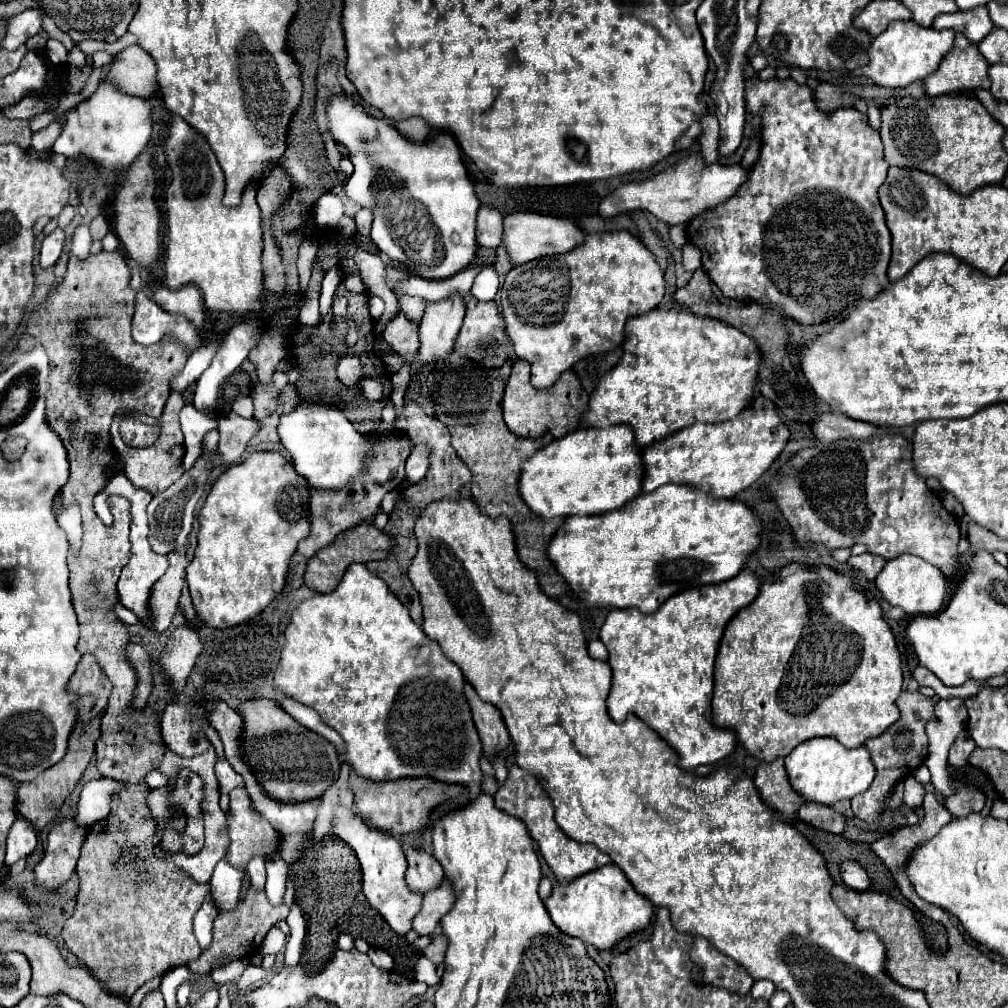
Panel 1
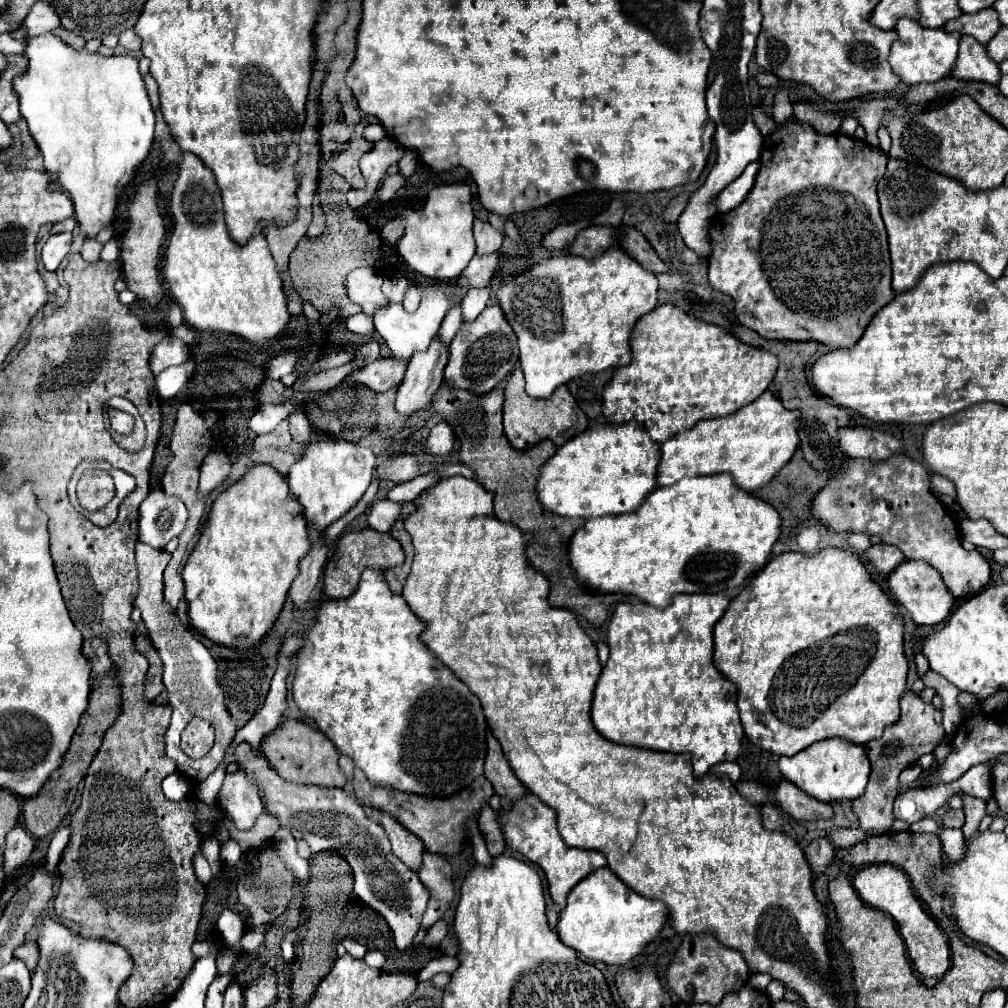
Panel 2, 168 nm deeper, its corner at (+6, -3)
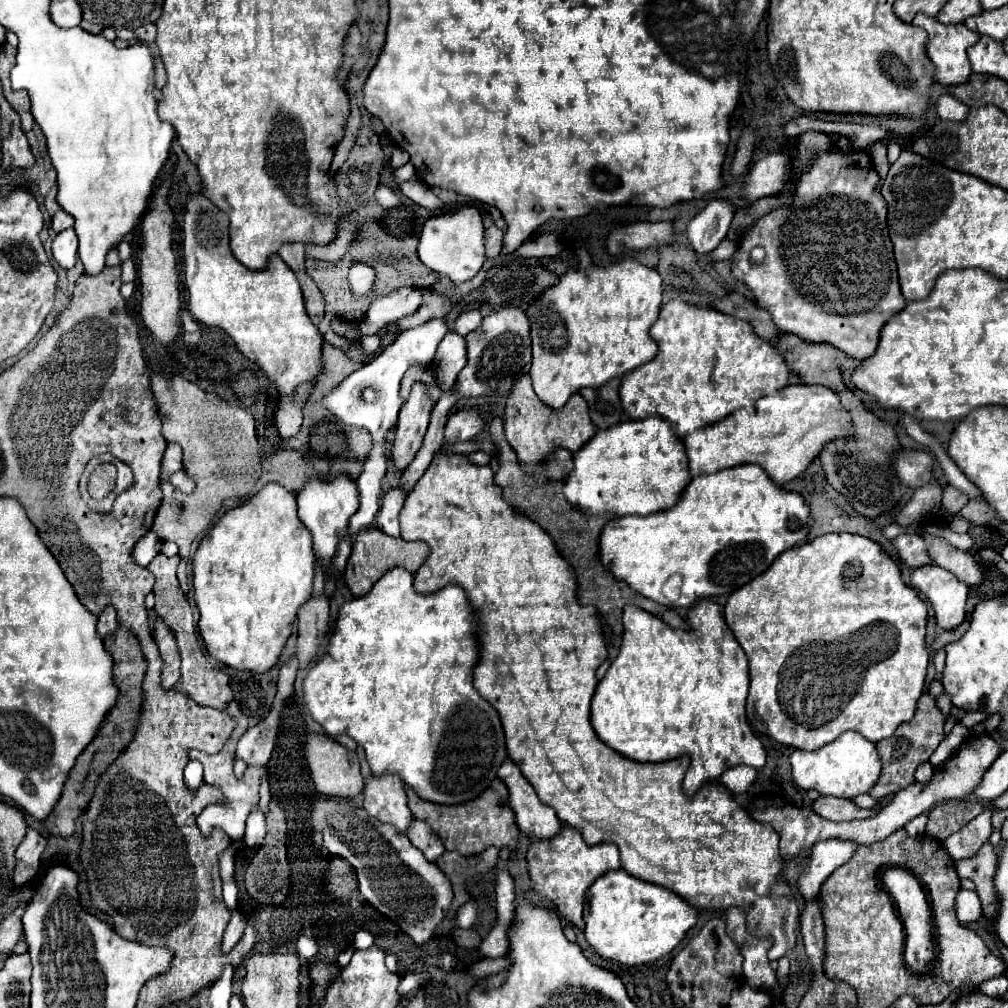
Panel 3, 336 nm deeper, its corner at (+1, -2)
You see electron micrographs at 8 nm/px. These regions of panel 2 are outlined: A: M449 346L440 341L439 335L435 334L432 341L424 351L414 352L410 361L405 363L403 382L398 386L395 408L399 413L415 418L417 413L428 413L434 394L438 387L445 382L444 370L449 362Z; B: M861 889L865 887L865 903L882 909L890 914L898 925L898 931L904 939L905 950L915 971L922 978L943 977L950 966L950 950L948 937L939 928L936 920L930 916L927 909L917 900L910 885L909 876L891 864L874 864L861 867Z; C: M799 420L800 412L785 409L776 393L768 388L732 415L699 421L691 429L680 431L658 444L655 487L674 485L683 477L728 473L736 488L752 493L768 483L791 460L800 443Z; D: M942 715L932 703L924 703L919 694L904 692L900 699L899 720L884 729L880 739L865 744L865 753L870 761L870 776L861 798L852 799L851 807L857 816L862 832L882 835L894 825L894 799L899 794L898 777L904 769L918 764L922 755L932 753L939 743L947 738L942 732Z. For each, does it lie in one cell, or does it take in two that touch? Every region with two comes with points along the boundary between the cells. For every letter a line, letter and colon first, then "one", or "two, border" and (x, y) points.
A: one
B: one
C: one
D: one

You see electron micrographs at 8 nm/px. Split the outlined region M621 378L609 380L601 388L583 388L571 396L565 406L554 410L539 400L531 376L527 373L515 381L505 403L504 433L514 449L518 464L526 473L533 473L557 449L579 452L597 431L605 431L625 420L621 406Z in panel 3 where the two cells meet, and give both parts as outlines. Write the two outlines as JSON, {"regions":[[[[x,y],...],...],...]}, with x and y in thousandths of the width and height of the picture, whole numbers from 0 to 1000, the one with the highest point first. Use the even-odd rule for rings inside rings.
{"regions":[[[[524,370],[511,378],[505,390],[501,400],[499,425],[505,442],[512,449],[514,460],[517,460],[522,469],[533,467],[553,445],[574,448],[592,429],[584,412],[583,401],[575,390],[567,392],[560,404],[550,407],[535,397]]],[[[616,375],[604,377],[596,385],[578,385],[574,390],[584,404],[592,428],[600,428],[620,417],[616,403]]]]}

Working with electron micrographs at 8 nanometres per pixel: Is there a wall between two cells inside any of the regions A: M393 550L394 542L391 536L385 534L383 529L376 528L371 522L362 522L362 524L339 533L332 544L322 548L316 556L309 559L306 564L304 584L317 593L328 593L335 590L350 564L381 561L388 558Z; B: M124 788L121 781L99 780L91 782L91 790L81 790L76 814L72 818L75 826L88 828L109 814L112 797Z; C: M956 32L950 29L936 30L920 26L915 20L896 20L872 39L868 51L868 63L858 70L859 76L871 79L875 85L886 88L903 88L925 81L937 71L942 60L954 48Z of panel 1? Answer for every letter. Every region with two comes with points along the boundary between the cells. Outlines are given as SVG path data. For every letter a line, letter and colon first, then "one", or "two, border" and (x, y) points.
A: one
B: one
C: one

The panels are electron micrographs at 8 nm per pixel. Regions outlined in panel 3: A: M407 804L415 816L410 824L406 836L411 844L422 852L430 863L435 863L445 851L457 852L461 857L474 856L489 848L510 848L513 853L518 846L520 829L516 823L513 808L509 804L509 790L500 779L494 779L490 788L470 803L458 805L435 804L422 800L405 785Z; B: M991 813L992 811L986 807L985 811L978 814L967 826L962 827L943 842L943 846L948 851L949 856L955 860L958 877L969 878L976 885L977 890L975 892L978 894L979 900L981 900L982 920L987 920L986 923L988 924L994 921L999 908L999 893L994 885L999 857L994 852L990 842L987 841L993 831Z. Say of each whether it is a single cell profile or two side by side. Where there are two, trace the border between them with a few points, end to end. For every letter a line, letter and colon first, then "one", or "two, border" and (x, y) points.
A: two, border (414, 817), (427, 823), (438, 836), (445, 850)
B: two, border (986, 840), (973, 855), (955, 861)

